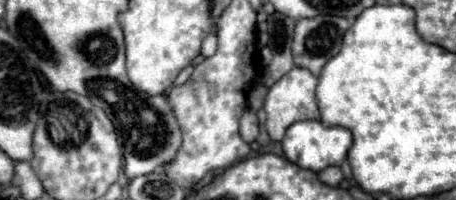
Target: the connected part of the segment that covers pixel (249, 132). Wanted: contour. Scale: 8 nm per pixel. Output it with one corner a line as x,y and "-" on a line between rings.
247,110
243,116
241,116
241,138
245,142
255,142
259,136
259,120
257,120
257,114
253,110

